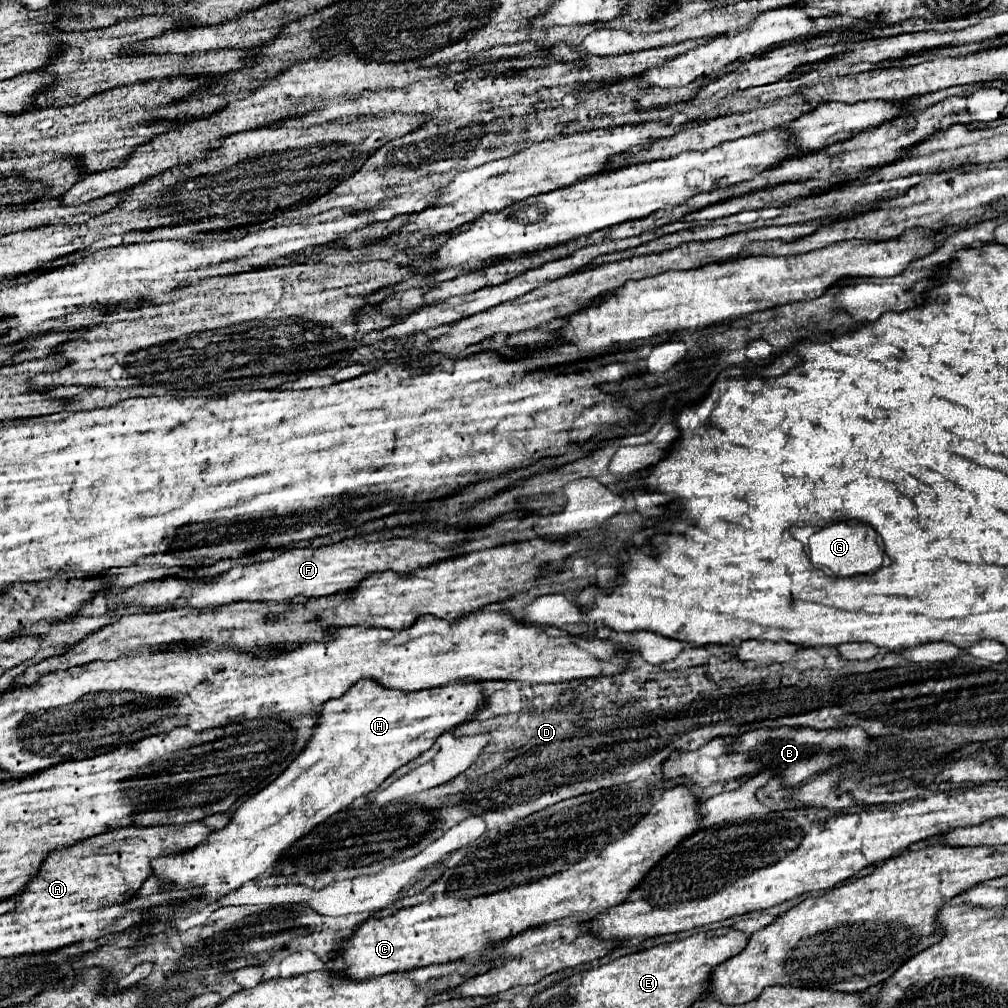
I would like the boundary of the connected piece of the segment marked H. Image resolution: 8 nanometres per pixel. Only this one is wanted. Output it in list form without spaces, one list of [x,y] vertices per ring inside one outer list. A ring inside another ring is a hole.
[[[364,679],[356,685],[352,685],[342,697],[330,699],[322,705],[322,711],[316,719],[314,733],[308,741],[308,745],[290,761],[290,765],[262,791],[246,799],[232,815],[230,823],[220,829],[212,831],[204,843],[164,855],[152,861],[152,875],[142,883],[140,893],[136,893],[128,903],[146,903],[150,899],[160,899],[160,897],[170,897],[170,895],[184,895],[184,891],[198,891],[196,895],[190,895],[184,901],[176,901],[170,897],[170,901],[162,905],[148,907],[142,915],[144,921],[140,927],[152,927],[158,923],[170,923],[178,913],[182,911],[192,911],[200,903],[212,903],[218,901],[220,897],[236,891],[242,887],[246,881],[254,881],[266,873],[278,863],[280,855],[288,851],[298,839],[308,835],[312,829],[316,829],[320,823],[328,821],[332,815],[338,811],[346,809],[352,805],[354,799],[368,795],[380,787],[380,783],[390,777],[398,767],[406,765],[420,753],[428,751],[436,737],[454,729],[456,725],[472,719],[472,715],[484,705],[484,695],[482,695],[482,685],[480,681],[456,681],[444,687],[434,687],[434,689],[424,689],[424,691],[390,691],[384,689],[382,685],[376,685],[372,679]]]

